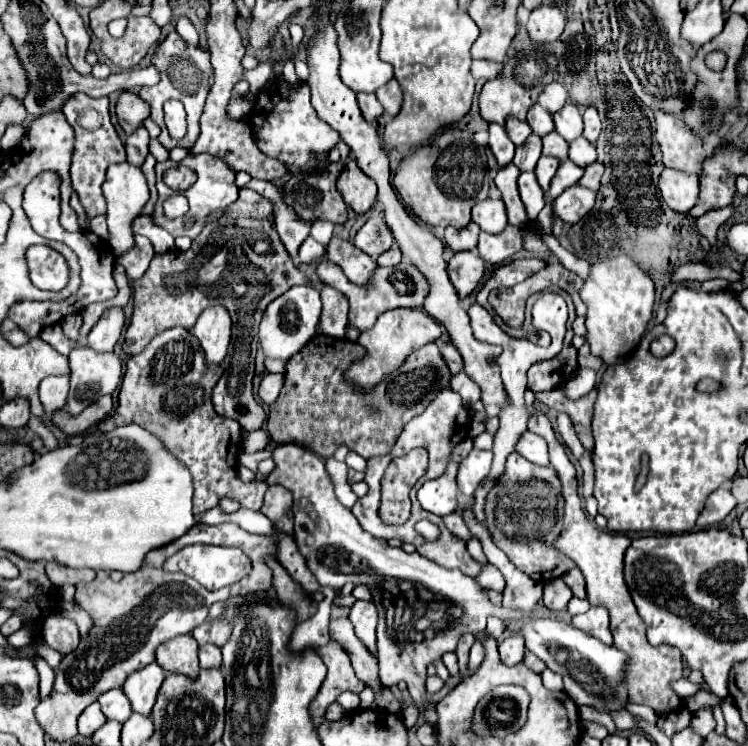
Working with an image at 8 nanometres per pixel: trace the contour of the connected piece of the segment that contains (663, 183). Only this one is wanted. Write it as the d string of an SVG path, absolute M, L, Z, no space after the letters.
M664 167L664 171L658 177L658 187L662 193L662 199L668 203L672 211L688 213L696 201L698 201L698 175L676 171Z

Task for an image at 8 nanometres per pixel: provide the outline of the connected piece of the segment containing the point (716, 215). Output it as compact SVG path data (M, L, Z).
M732 205L722 207L722 209L714 209L712 213L704 213L702 217L694 219L694 225L696 225L696 229L712 243L712 235L716 235L718 227L720 227L724 221L728 221L730 217L732 217Z

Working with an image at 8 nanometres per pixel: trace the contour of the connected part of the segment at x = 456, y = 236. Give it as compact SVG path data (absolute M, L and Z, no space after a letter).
M470 223L464 229L456 227L446 227L446 245L456 253L456 251L472 251L478 245L478 235L480 227L476 223Z

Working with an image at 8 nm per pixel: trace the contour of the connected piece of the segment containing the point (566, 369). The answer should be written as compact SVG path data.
M568 329L568 335L564 339L564 349L560 351L560 355L548 361L538 361L528 369L528 387L536 393L564 385L570 379L570 375L574 375L574 371L578 369L576 357L578 351L576 347L572 347L572 329Z

